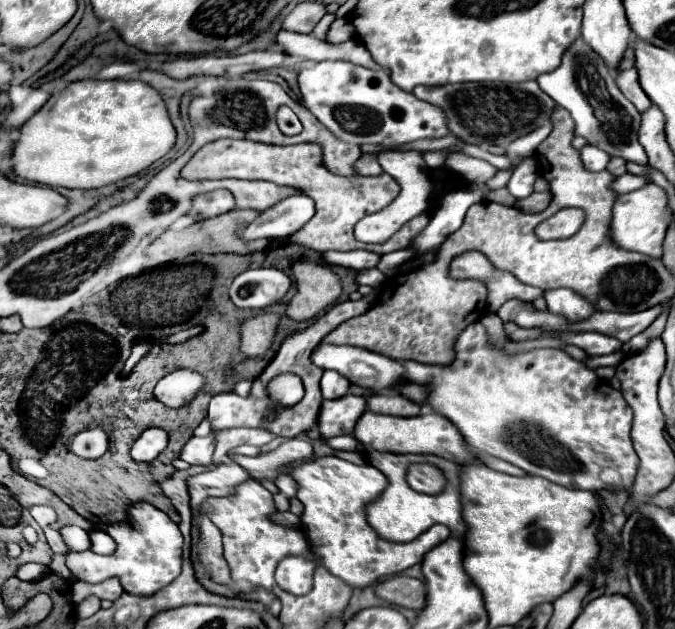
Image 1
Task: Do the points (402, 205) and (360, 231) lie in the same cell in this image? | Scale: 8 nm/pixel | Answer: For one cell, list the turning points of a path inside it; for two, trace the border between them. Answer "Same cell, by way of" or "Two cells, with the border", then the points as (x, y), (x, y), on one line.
Same cell, by way of (385, 227), (369, 234)

